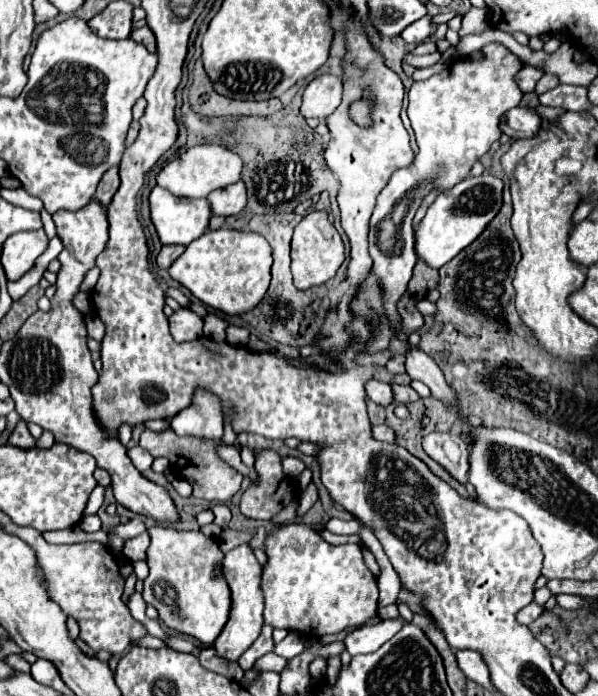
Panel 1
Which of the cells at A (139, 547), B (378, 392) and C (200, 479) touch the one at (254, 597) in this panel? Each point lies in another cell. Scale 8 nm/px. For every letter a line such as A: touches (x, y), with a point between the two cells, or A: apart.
A: apart
B: apart
C: apart

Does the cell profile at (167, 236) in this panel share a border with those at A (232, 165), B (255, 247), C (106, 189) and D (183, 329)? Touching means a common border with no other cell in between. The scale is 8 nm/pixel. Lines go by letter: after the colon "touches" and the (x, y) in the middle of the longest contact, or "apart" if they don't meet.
A: touches (178, 195)
B: touches (195, 238)
C: apart
D: apart

